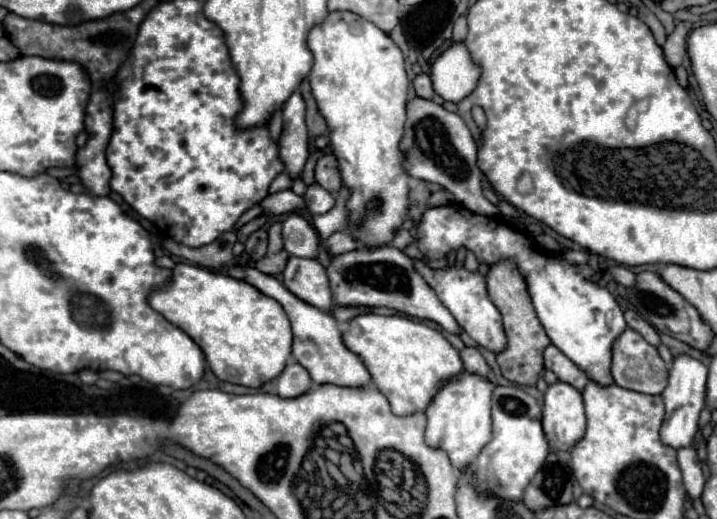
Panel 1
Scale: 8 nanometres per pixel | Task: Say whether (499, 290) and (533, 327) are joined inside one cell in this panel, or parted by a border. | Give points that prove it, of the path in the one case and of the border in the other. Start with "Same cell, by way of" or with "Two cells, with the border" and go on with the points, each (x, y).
Same cell, by way of (525, 329)

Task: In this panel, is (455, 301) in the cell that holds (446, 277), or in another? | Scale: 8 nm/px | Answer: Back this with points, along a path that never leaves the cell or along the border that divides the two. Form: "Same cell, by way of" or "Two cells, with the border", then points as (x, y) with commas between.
Same cell, by way of (450, 289)

